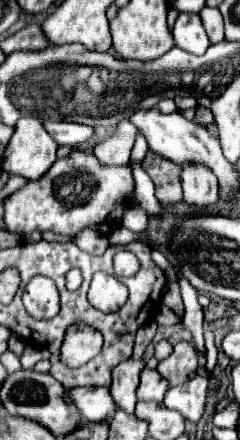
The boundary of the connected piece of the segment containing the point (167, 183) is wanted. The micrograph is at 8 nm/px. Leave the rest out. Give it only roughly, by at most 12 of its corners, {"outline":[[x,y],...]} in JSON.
{"outline":[[147,151],[143,169],[163,205],[181,203],[179,165]]}

